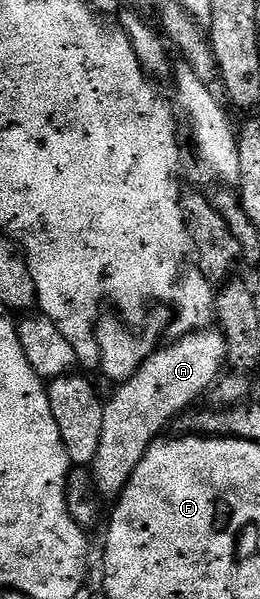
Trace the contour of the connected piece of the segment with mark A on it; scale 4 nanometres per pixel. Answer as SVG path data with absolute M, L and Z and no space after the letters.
M217 328L195 330L192 334L182 334L170 346L162 350L154 349L139 369L125 382L116 387L117 390L105 402L103 412L103 437L99 440L99 452L95 452L95 460L91 467L93 487L102 499L116 499L125 490L131 480L135 468L139 468L139 460L151 448L151 444L162 437L165 425L176 414L184 415L196 398L214 389L215 383L222 377L221 365L226 365L229 356L229 344L224 334Z

